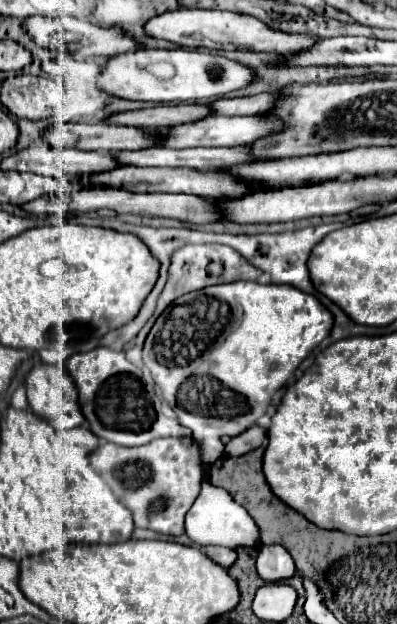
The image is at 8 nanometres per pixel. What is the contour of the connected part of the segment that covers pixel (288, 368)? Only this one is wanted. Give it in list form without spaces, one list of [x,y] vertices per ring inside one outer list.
[[[232,282],[232,284],[218,284],[218,286],[208,286],[196,292],[188,292],[180,298],[176,298],[154,322],[154,326],[150,328],[146,340],[144,340],[144,348],[142,348],[142,362],[144,366],[150,370],[152,378],[156,380],[156,384],[162,388],[162,396],[168,400],[170,408],[176,412],[178,422],[188,428],[192,432],[192,438],[204,448],[204,458],[220,458],[220,438],[222,436],[238,436],[240,432],[244,432],[246,428],[250,428],[270,406],[272,396],[276,394],[278,388],[282,388],[286,384],[286,380],[294,374],[294,370],[300,366],[300,362],[324,340],[328,338],[332,328],[332,314],[312,296],[306,294],[294,286],[278,286],[278,284],[258,284],[258,282]]]

